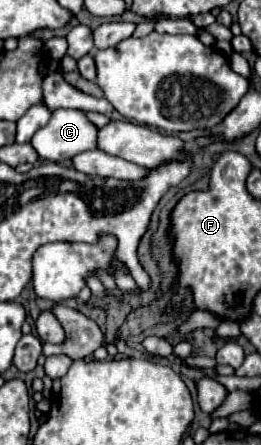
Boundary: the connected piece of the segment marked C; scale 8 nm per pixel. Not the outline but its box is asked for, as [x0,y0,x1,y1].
[32,110,98,162]

